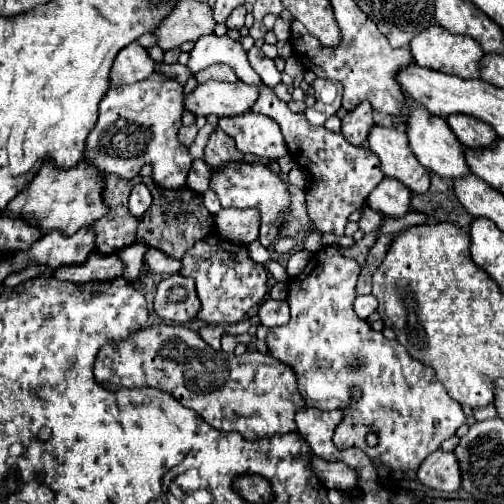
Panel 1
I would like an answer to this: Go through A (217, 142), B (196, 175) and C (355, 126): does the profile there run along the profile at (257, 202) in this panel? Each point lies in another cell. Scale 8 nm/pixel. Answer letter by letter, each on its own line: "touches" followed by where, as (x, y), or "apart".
A: touches (240, 161)
B: touches (209, 179)
C: apart

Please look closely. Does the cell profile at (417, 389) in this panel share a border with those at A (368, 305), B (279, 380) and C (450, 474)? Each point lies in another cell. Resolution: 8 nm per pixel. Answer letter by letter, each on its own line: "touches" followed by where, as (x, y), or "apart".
A: touches (355, 311)
B: touches (294, 375)
C: touches (424, 459)

